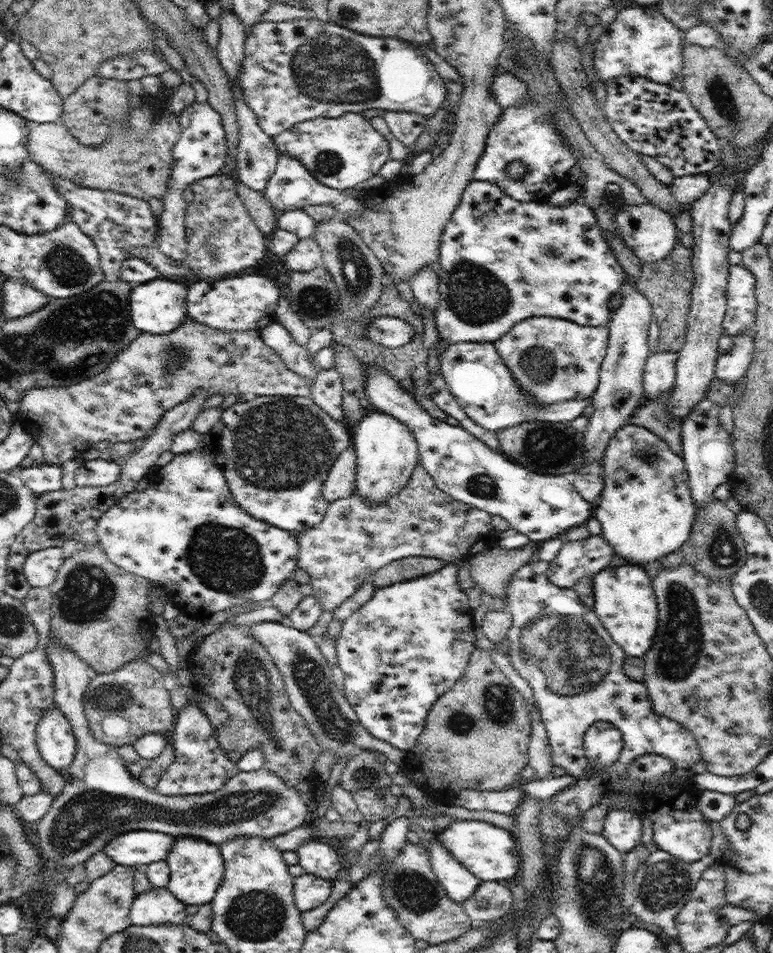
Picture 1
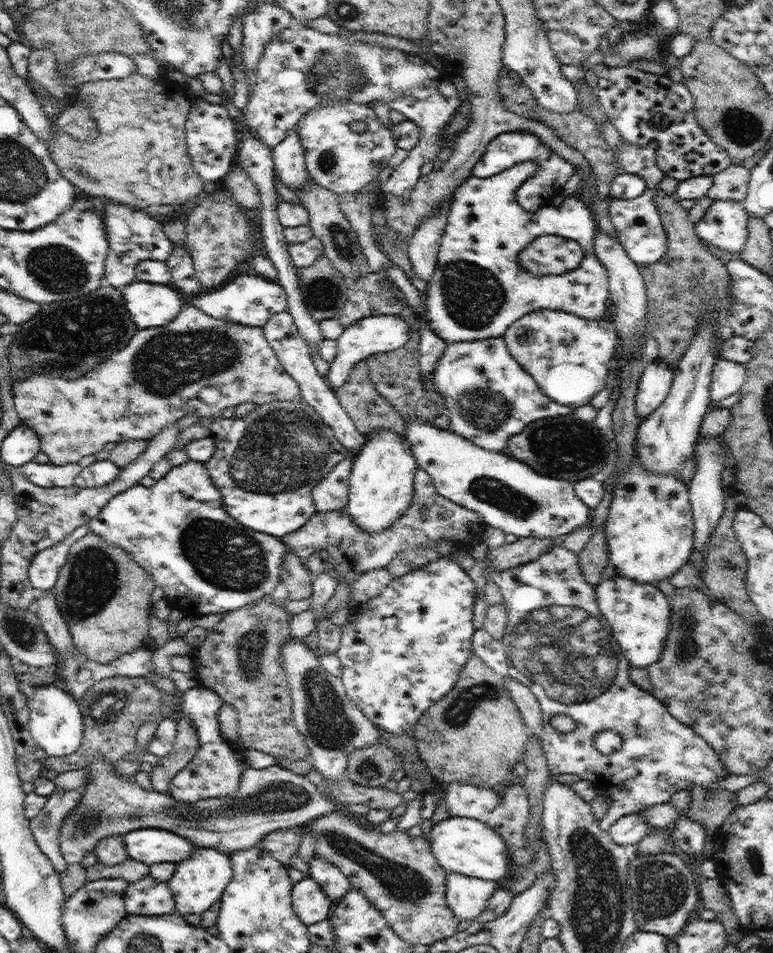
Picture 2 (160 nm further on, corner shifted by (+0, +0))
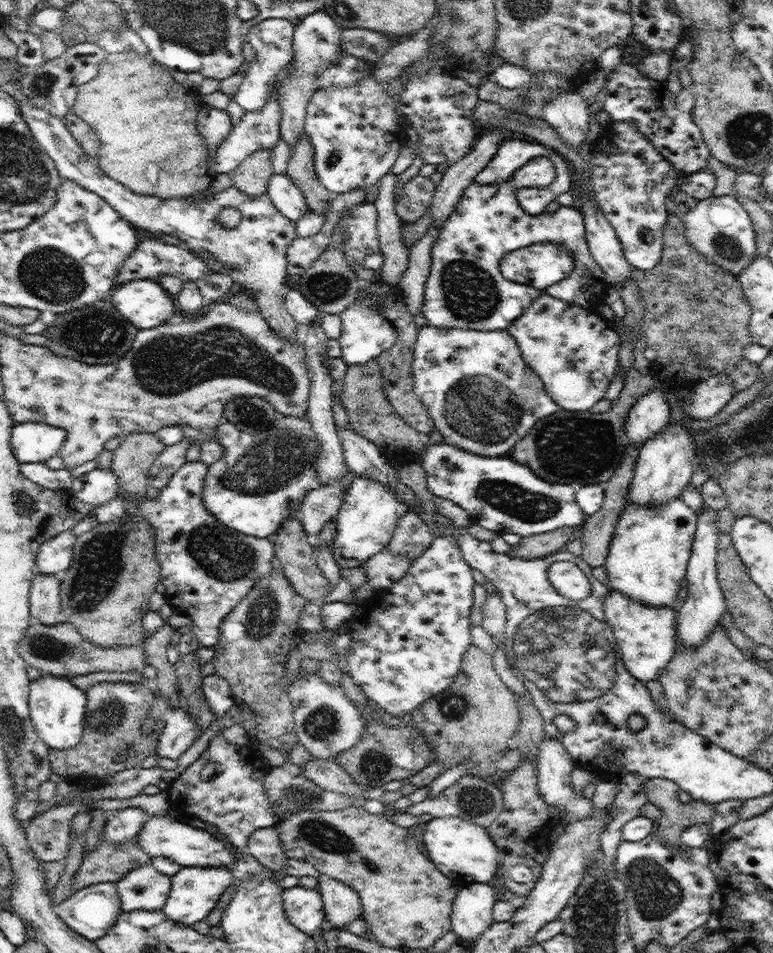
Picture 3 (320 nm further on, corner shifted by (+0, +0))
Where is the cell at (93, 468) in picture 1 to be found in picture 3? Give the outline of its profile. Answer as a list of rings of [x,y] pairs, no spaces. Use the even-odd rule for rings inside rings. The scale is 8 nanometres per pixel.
[[[96,468],[88,474],[74,478],[67,493],[89,504],[94,512],[94,509],[108,504],[119,493],[118,477],[111,468],[106,470]]]

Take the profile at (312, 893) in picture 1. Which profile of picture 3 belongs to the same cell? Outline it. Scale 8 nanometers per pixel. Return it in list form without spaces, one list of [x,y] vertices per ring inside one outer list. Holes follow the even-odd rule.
[[[297,885],[285,890],[283,898],[284,912],[296,928],[311,936],[320,932],[325,912],[318,889],[309,890]]]

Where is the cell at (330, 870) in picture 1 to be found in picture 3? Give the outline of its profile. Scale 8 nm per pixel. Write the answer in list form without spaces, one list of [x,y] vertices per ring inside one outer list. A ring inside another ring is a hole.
[[[320,873],[317,880],[325,919],[332,924],[332,929],[345,930],[362,915],[361,899],[351,887],[332,877]]]

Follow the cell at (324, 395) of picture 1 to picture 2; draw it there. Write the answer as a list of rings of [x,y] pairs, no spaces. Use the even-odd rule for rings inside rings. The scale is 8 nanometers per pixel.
[[[394,316],[366,317],[347,326],[337,342],[337,355],[330,363],[330,372],[327,376],[328,386],[336,392],[337,388],[348,381],[352,367],[356,363],[366,359],[370,355],[381,354],[382,352],[394,351],[404,346],[410,340],[410,332],[405,331],[400,320]]]

